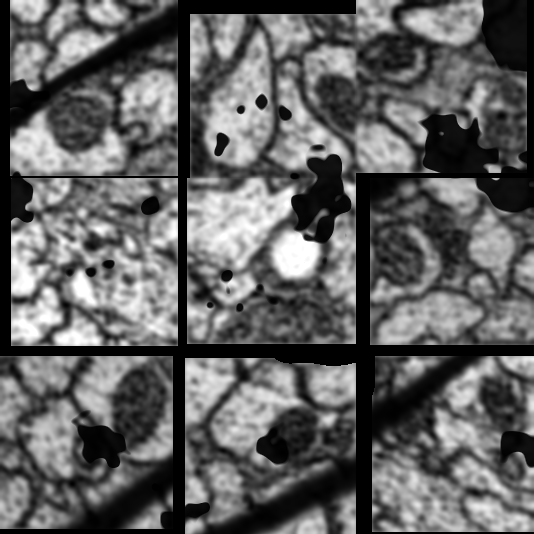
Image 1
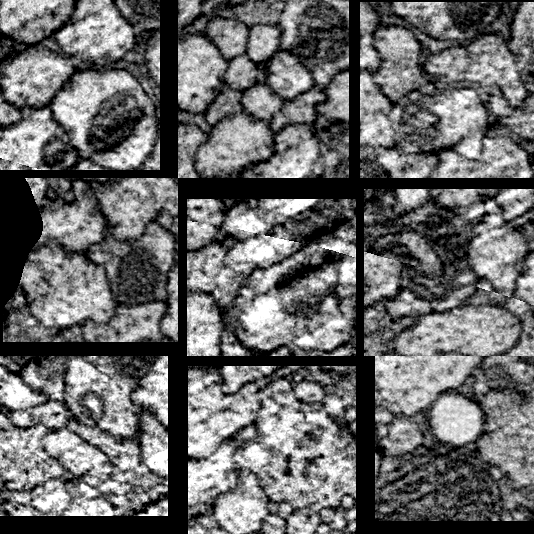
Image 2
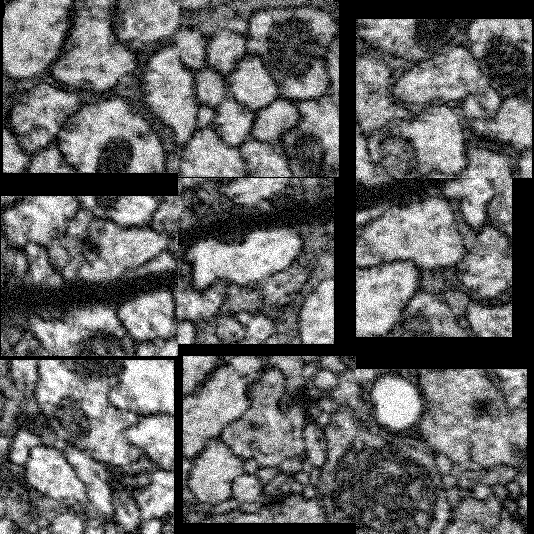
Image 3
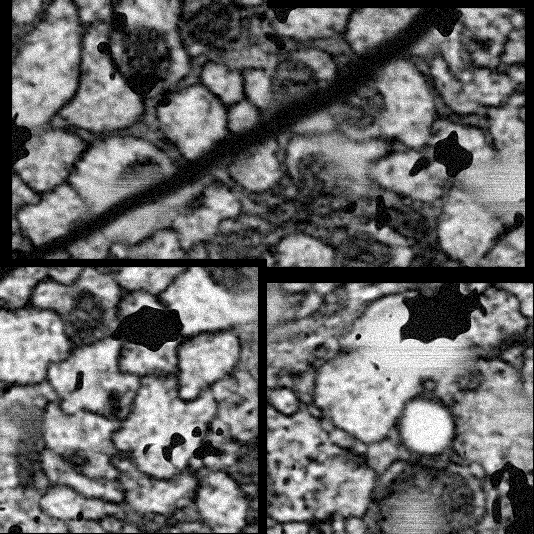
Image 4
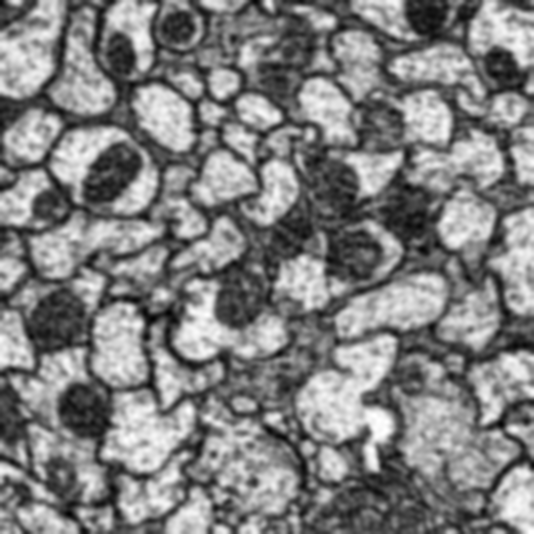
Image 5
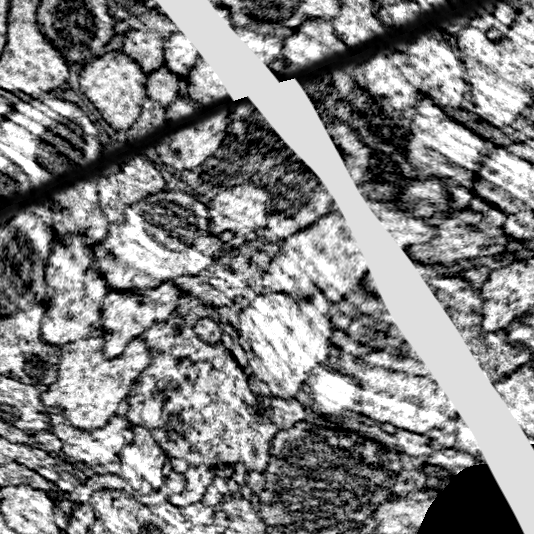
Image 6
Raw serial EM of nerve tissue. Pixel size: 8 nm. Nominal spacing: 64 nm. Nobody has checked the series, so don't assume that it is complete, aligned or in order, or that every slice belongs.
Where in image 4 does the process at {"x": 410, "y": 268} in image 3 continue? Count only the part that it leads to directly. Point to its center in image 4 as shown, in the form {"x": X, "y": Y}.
{"x": 365, "y": 393}

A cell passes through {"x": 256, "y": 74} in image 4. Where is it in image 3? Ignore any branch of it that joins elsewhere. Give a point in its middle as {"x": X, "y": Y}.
{"x": 225, "y": 49}

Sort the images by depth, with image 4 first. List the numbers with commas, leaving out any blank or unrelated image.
4, 6, 1, 2, 5, 3

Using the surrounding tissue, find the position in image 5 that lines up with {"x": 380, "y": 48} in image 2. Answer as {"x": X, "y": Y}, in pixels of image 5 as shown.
{"x": 337, "y": 49}

